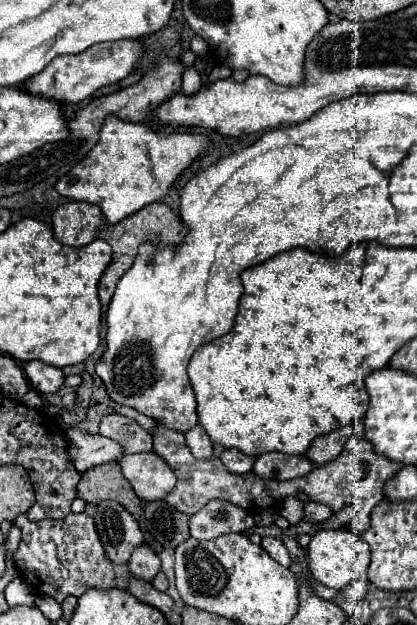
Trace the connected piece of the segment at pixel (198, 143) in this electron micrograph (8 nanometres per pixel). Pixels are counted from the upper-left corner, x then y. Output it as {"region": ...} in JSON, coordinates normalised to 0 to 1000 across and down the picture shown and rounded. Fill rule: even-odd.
{"region":[[[269,182],[249,192],[235,230],[197,259],[149,282],[129,301],[168,320],[240,330],[254,352],[283,358],[317,339],[393,320],[432,278],[499,240],[508,240],[508,224],[494,214],[384,211],[350,198],[302,195]]]}

